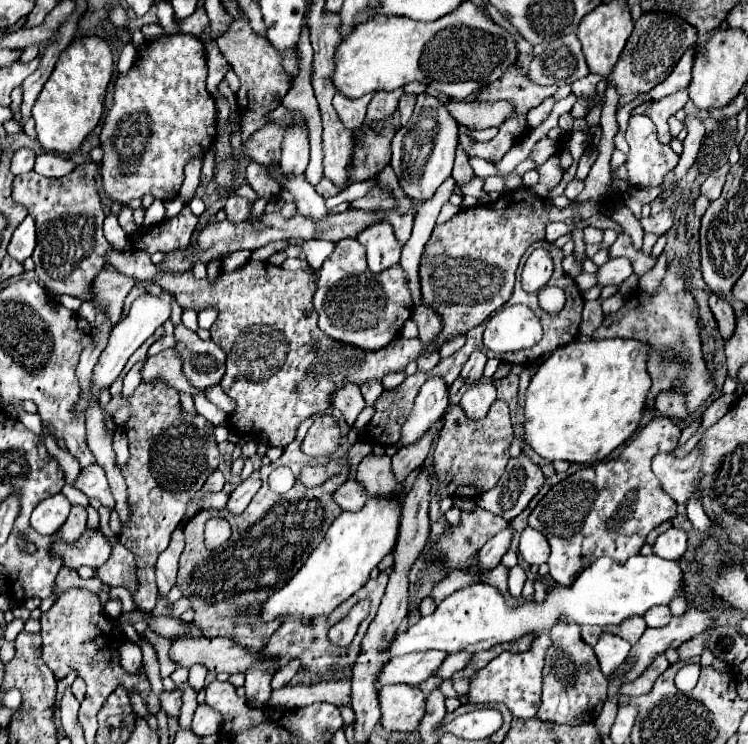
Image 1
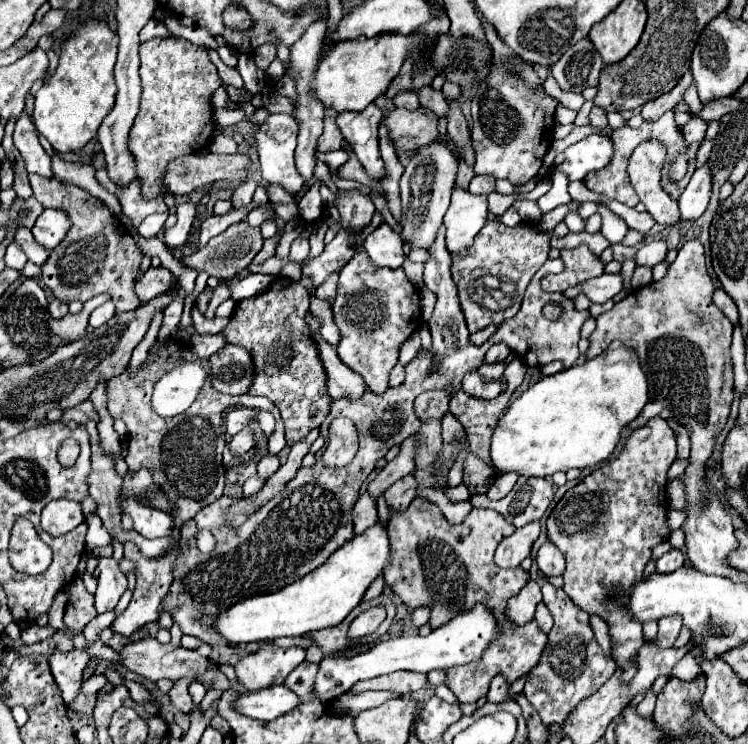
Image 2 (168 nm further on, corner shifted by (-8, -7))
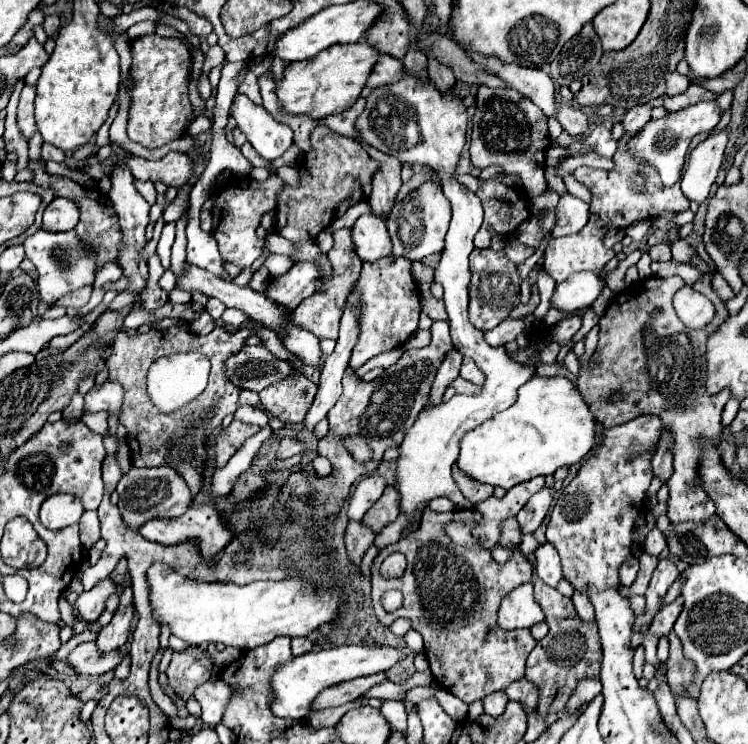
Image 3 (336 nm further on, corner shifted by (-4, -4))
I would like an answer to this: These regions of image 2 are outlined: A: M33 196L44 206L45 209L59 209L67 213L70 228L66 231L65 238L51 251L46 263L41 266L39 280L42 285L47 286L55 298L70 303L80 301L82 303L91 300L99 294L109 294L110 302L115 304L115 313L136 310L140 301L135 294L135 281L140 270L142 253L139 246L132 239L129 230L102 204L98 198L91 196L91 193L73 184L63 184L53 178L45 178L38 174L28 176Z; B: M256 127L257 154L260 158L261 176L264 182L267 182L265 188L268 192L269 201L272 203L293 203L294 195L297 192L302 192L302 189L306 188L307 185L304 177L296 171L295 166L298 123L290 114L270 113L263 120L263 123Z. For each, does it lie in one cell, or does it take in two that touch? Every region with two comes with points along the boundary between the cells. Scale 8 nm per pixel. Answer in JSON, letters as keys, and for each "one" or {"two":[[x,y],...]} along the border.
{"A":"one","B":{"two":[[267,184],[277,184],[293,195]]}}

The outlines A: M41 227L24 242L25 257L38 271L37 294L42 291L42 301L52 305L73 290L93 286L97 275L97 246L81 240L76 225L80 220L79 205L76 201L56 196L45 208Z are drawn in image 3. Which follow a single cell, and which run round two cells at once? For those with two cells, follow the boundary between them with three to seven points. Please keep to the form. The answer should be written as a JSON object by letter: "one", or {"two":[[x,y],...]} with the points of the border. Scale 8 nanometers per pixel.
{"A":{"two":[[41,228],[53,231],[74,229]]}}

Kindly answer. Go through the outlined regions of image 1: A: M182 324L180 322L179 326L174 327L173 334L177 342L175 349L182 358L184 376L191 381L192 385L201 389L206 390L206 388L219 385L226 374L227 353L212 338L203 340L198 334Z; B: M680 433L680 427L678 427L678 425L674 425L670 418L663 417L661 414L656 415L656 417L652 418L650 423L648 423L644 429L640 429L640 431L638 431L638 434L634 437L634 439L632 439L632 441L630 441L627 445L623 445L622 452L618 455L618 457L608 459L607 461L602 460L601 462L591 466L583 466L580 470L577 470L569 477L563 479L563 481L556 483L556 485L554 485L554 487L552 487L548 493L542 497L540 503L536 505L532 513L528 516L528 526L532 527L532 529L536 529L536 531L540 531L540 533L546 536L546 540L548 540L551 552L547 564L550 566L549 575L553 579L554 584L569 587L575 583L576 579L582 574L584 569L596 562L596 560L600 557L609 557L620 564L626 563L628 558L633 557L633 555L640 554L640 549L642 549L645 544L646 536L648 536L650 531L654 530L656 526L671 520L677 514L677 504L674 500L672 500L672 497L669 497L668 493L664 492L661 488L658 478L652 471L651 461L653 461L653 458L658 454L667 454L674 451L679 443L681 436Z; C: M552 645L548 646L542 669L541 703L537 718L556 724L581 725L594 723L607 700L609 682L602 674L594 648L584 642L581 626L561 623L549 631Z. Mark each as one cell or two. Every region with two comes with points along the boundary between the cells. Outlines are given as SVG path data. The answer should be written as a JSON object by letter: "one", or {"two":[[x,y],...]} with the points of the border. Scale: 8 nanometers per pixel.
{"A":"one","B":"one","C":"one"}

